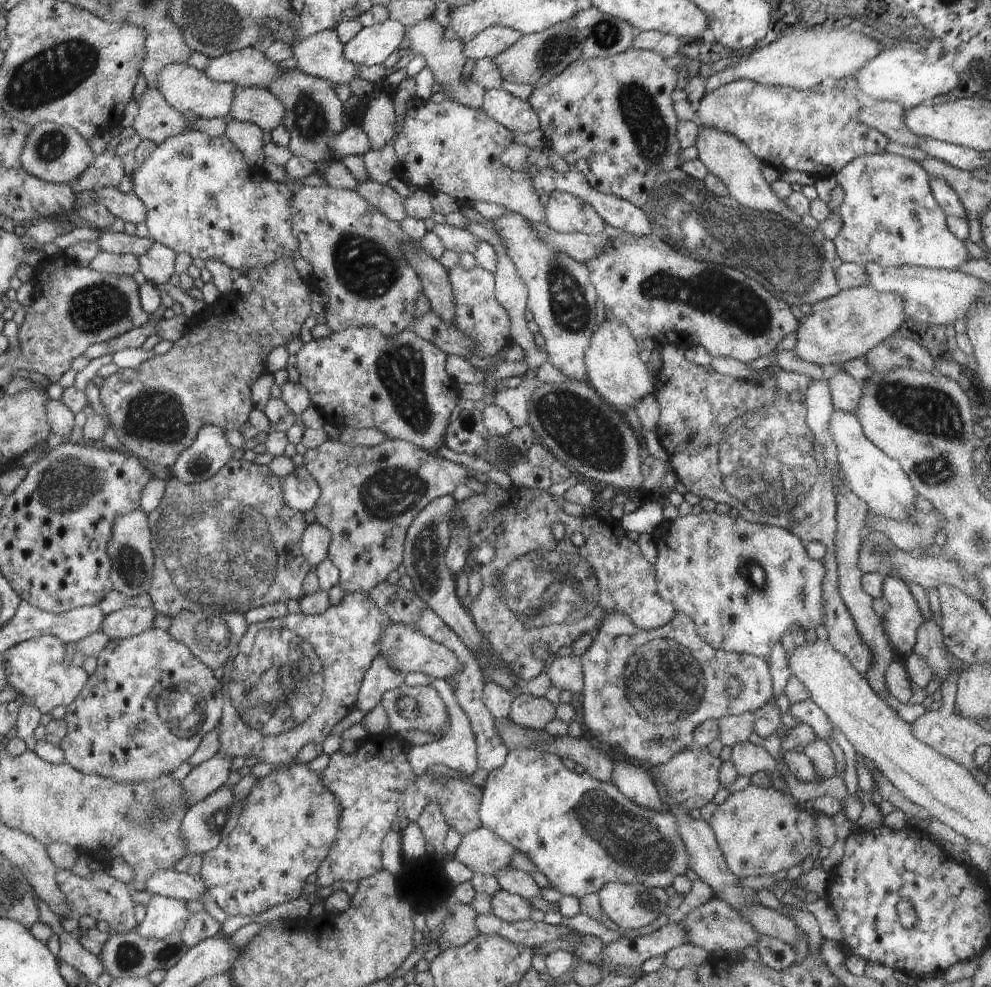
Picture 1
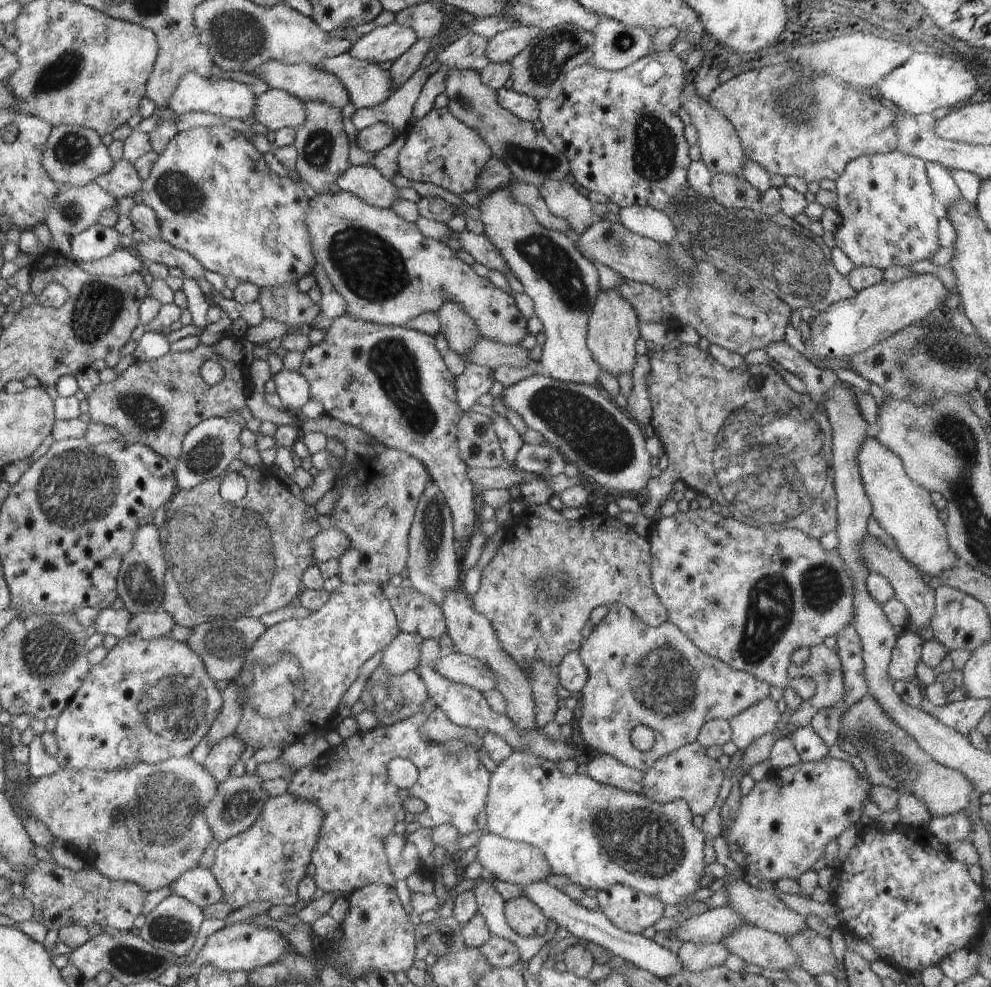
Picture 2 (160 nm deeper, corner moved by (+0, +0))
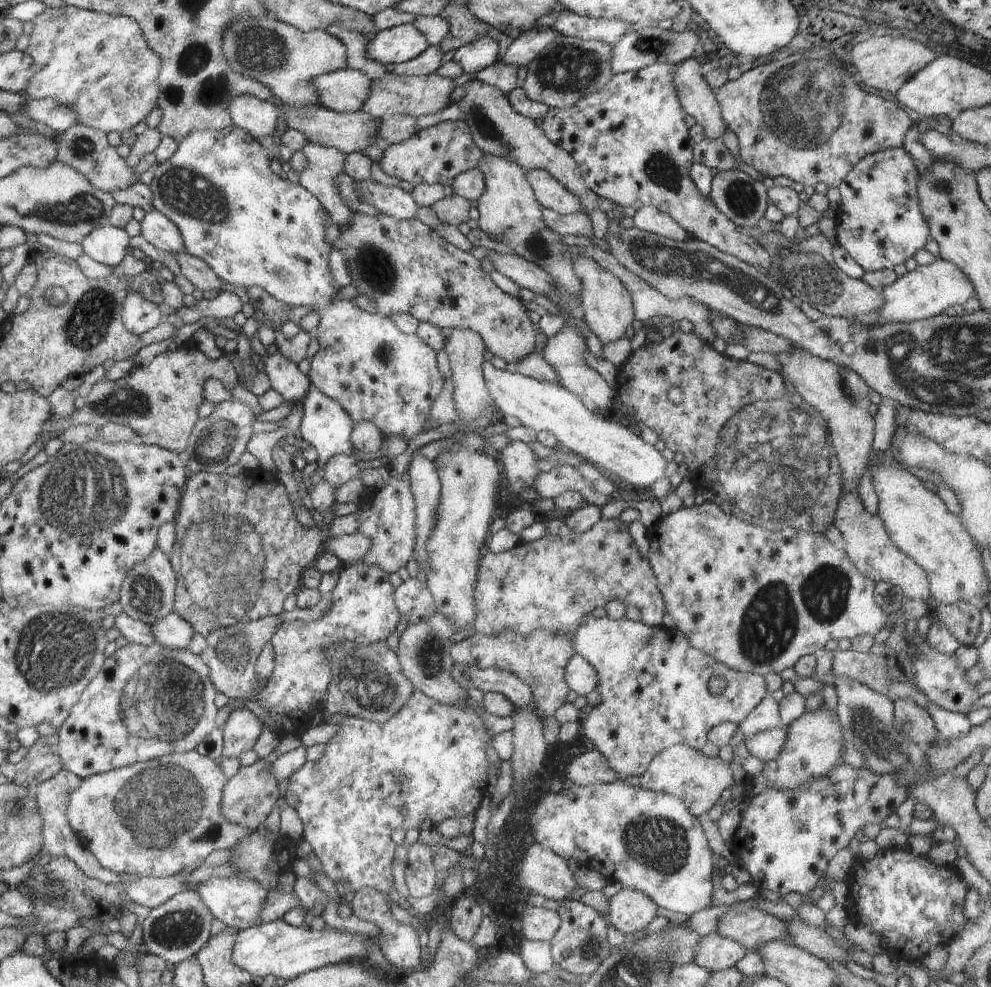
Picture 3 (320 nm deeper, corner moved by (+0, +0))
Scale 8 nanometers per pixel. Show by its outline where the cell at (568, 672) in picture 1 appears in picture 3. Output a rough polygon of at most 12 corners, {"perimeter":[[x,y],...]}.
{"perimeter":[[579,654],[565,666],[565,681],[576,694],[596,689],[598,673]]}

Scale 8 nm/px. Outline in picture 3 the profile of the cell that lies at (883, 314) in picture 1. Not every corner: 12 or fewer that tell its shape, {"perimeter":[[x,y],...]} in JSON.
{"perimeter":[[942,257],[881,292],[867,323],[924,320],[964,306],[975,286]]}

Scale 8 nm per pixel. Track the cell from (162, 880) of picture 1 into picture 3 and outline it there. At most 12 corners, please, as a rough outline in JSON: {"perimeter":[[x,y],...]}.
{"perimeter":[[211,877],[195,891],[238,932],[265,922],[270,890],[256,879]]}

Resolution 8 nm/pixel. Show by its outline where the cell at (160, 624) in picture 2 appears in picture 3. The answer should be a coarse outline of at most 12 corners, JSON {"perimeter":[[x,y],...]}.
{"perimeter":[[176,612],[151,625],[157,642],[188,649],[194,627]]}

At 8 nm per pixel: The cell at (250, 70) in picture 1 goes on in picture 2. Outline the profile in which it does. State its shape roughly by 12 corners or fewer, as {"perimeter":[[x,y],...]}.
{"perimeter":[[264,62],[250,70],[270,89],[343,109],[340,80],[308,63]]}

